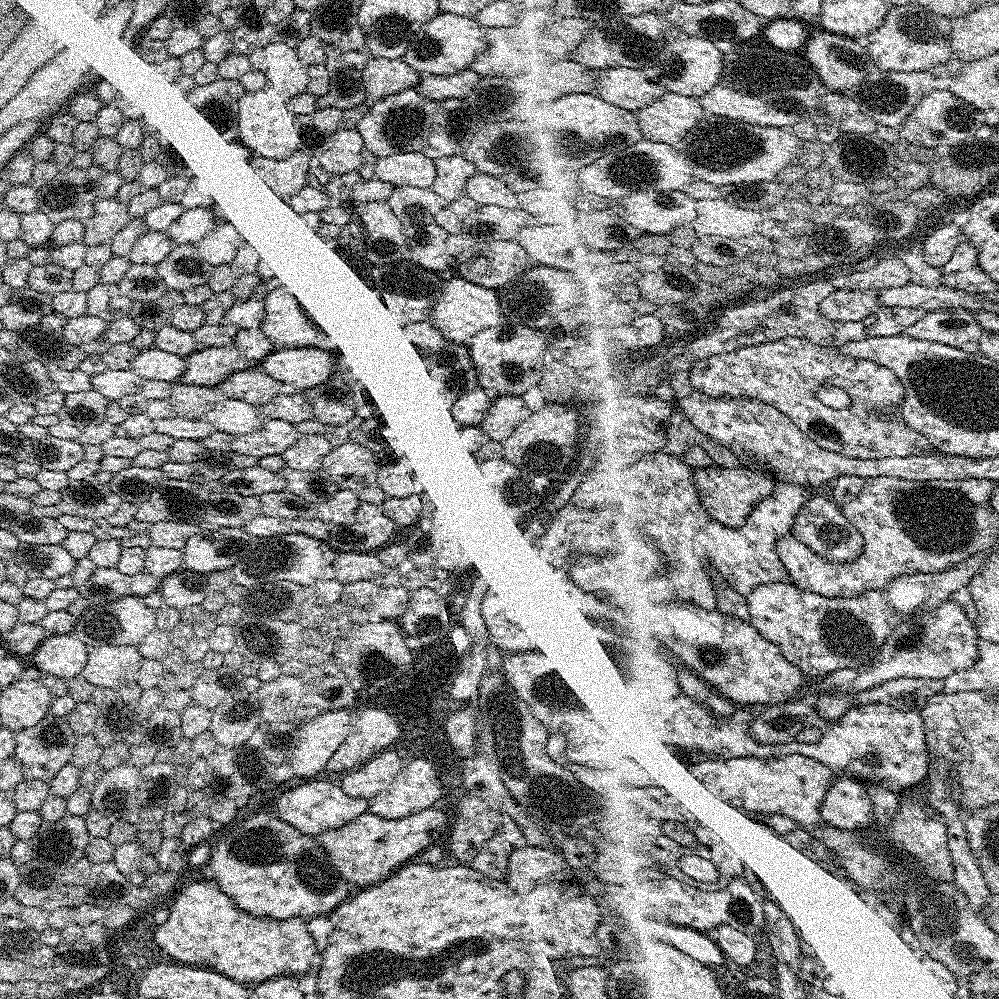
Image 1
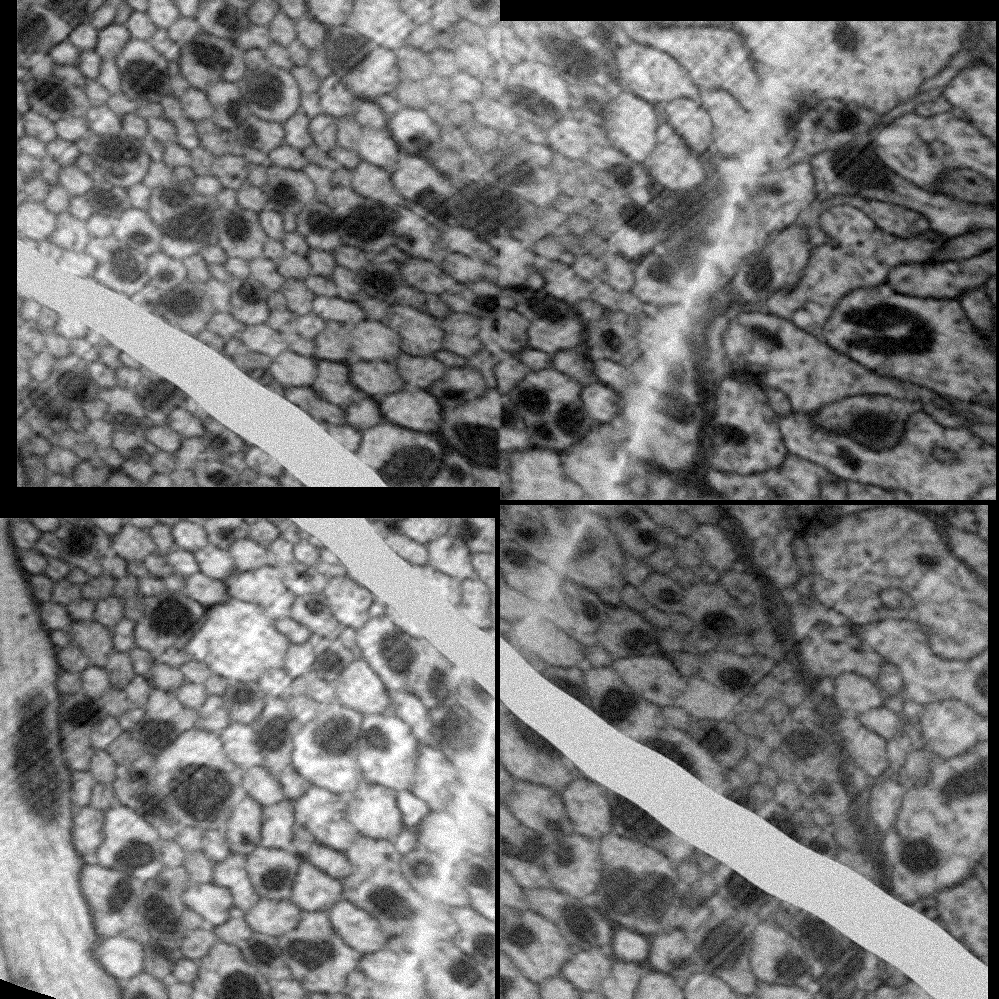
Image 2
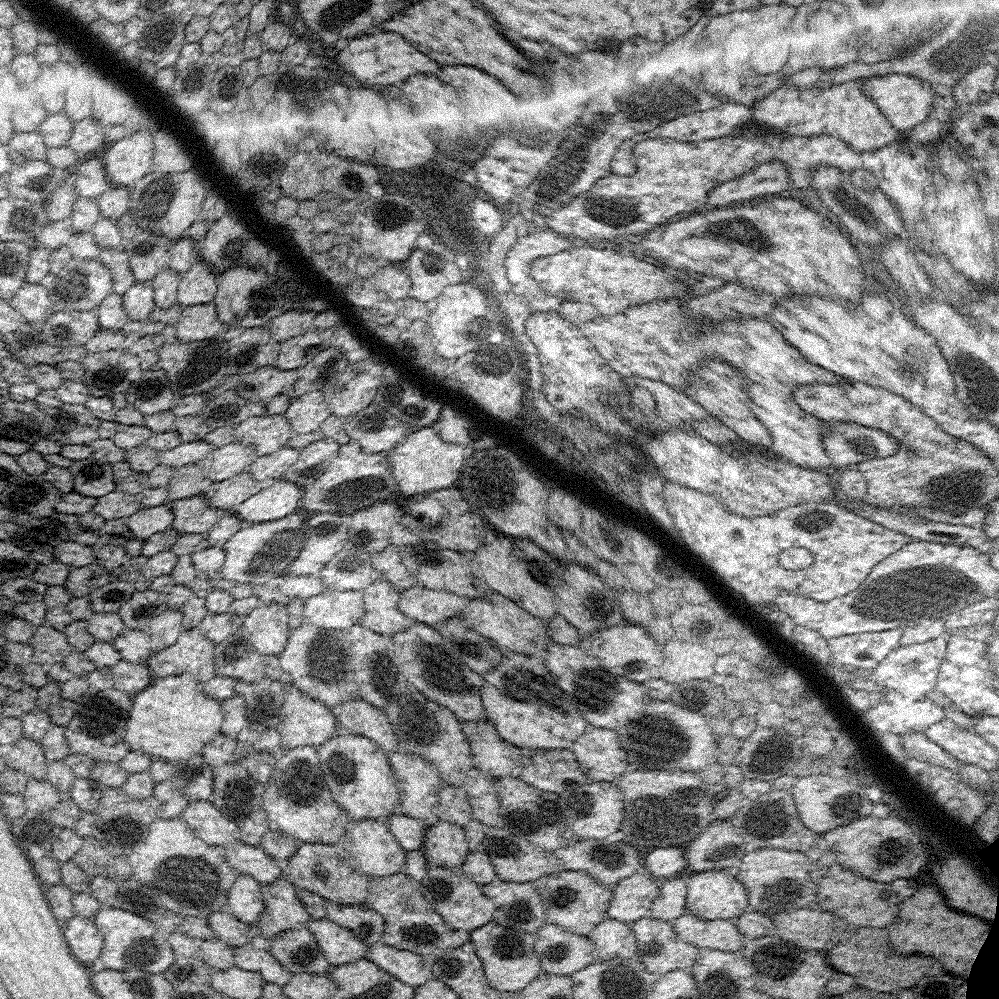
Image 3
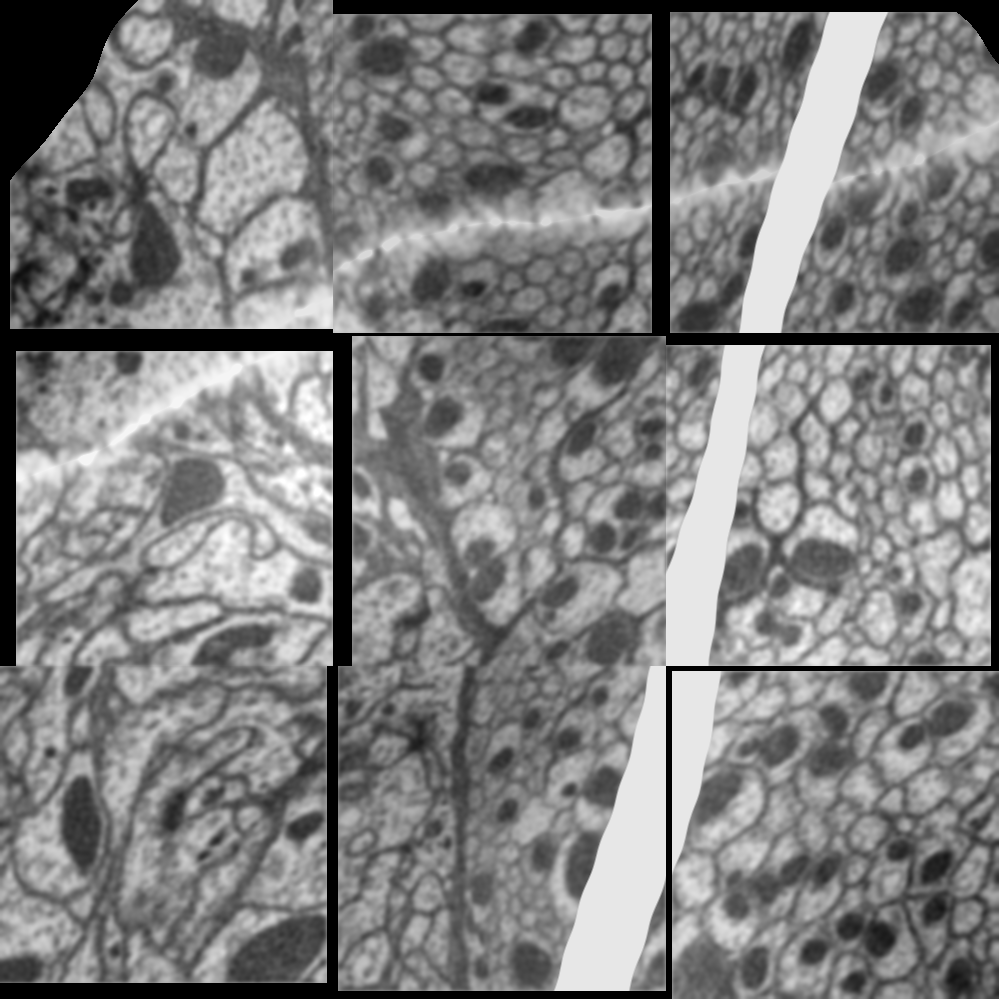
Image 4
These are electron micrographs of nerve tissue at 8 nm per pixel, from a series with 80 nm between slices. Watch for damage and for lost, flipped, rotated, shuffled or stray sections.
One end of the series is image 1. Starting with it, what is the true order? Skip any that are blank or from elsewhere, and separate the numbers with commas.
1, 3, 4, 2

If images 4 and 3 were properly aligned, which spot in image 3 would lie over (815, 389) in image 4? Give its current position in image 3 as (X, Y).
(159, 499)

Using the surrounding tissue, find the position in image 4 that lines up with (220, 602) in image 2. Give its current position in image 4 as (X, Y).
(977, 546)

